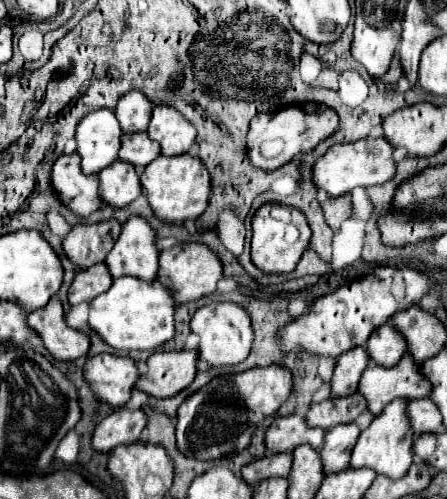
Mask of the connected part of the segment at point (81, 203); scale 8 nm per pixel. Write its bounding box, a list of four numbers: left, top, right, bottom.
[51,154,99,218]

